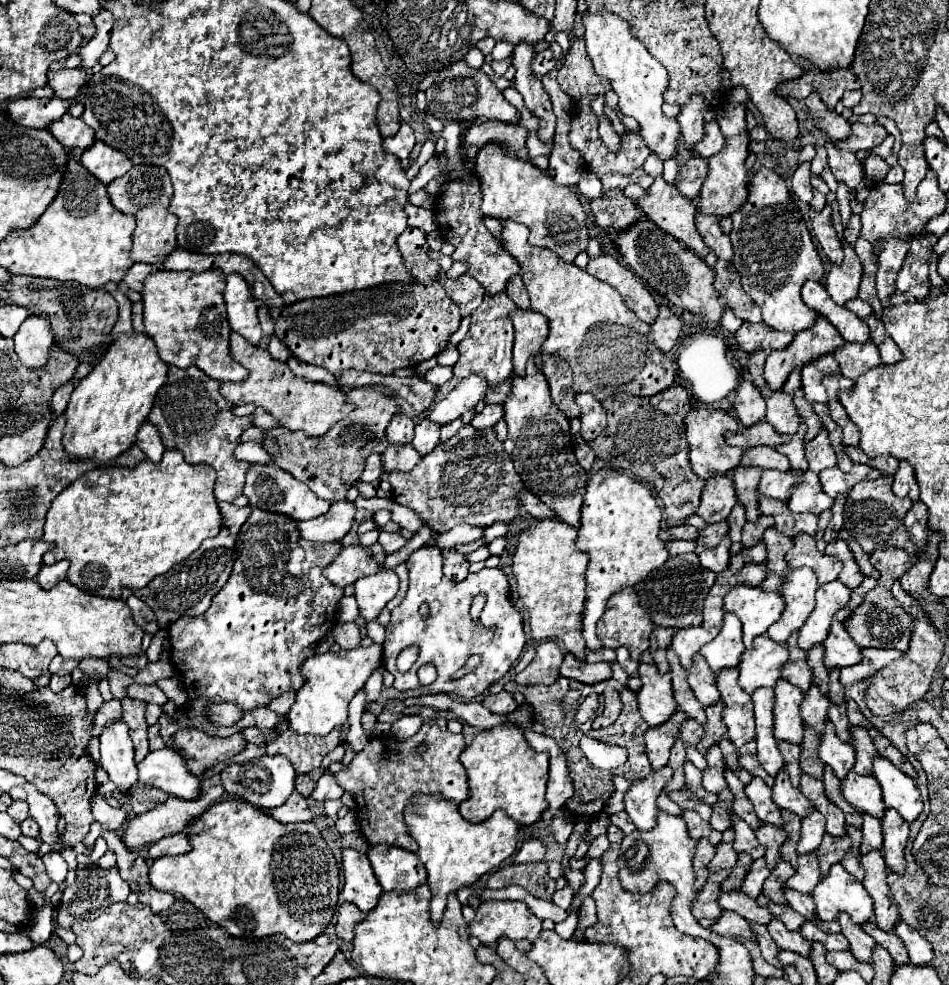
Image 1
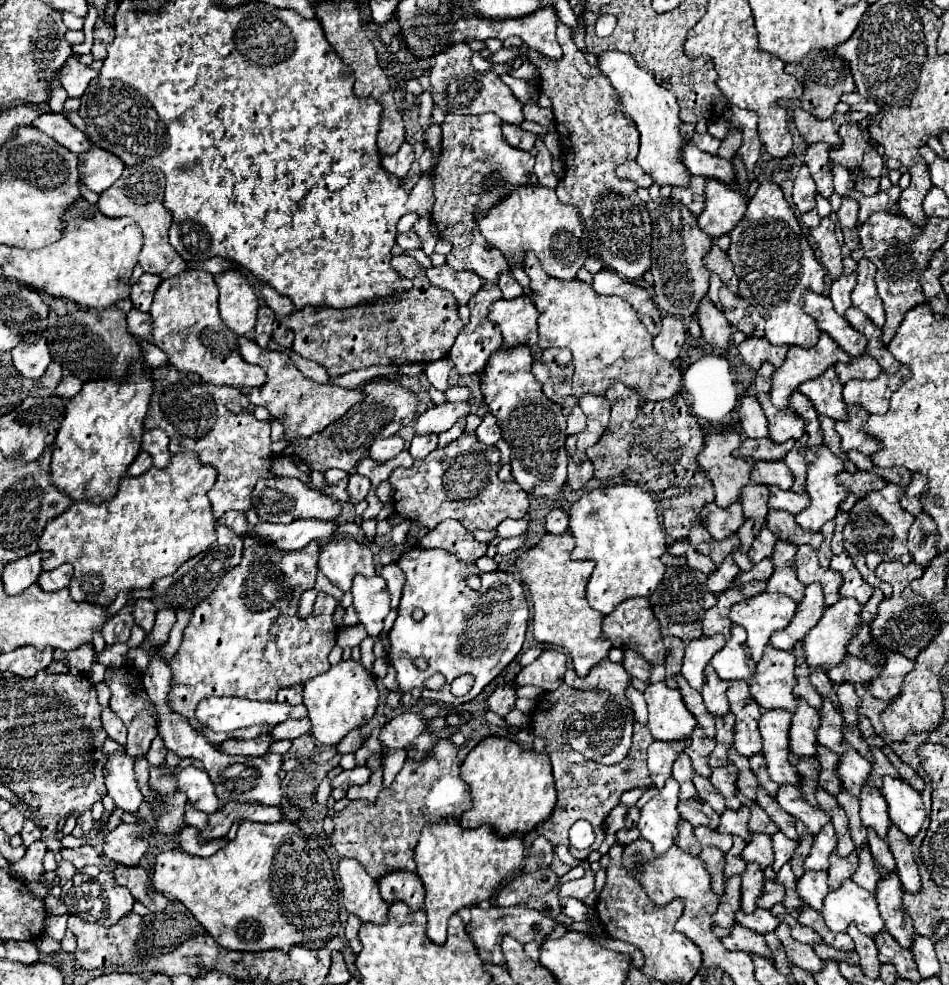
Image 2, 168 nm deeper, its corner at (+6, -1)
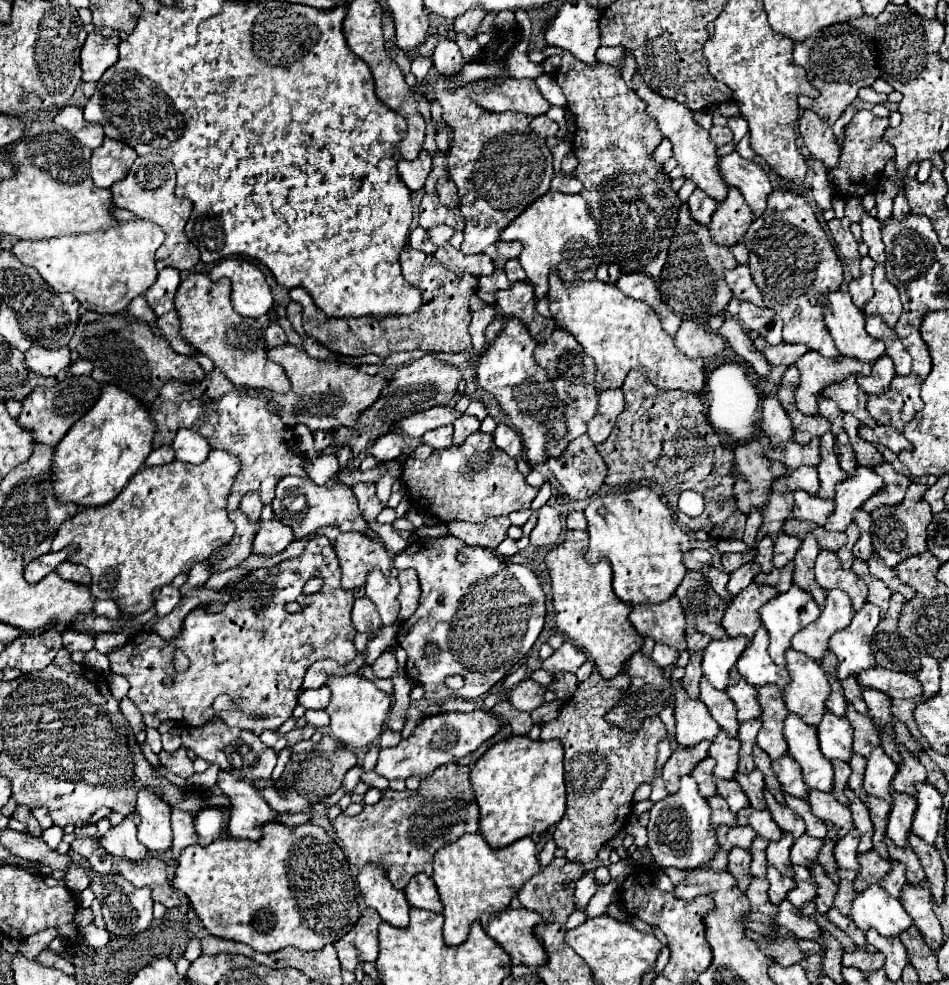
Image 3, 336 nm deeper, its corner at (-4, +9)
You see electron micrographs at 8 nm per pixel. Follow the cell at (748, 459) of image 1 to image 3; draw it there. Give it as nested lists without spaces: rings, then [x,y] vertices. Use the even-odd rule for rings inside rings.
[[[800,466],[800,470],[788,470],[786,476],[776,478],[772,484],[772,490],[778,490],[778,492],[806,490],[808,494],[816,494],[818,488],[820,488],[820,482],[814,466]]]

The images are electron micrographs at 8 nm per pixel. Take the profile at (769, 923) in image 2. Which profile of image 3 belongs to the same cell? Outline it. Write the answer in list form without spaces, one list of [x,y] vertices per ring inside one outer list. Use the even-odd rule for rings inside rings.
[[[788,900],[778,904],[778,912],[772,916],[774,926],[788,930],[788,934],[792,934],[794,938],[810,938],[816,940],[820,938],[820,928],[816,922],[804,918],[796,906],[792,906]]]

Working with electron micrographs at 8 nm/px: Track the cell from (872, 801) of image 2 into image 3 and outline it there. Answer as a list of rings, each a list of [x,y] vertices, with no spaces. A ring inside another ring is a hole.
[[[892,792],[892,810],[888,814],[886,836],[896,846],[906,846],[906,836],[912,828],[912,816],[916,810],[916,800],[908,794]]]

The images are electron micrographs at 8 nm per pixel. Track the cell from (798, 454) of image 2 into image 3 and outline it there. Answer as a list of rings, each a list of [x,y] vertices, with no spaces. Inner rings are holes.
[[[826,432],[824,436],[820,436],[818,476],[820,476],[818,496],[822,496],[822,498],[834,498],[834,484],[846,478],[846,474],[838,466],[836,454],[834,454],[834,436],[832,436],[832,432]]]

